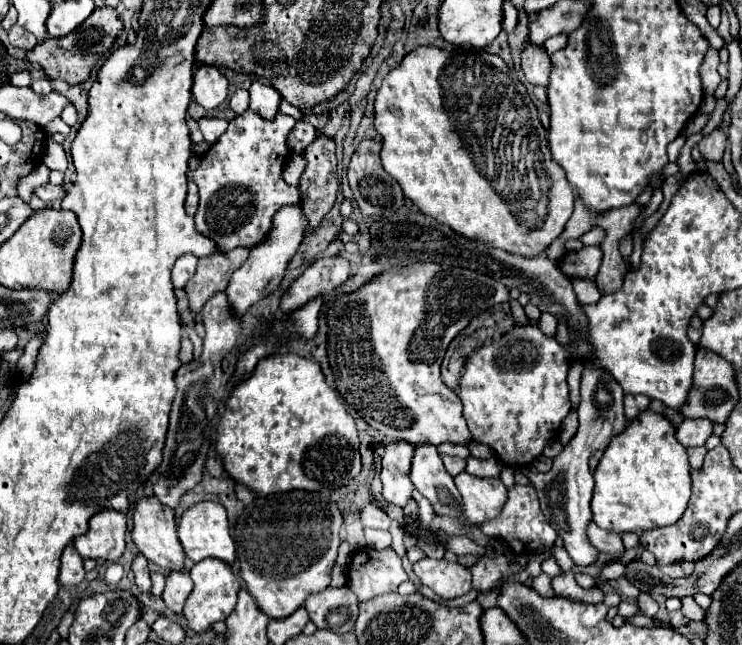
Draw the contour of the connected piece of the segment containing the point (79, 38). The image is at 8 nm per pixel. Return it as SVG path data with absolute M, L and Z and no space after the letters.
M97 7L91 13L91 17L87 17L75 31L71 31L69 35L65 35L61 39L45 39L45 41L37 43L37 47L31 49L25 59L29 63L43 65L43 71L47 73L49 79L67 81L69 85L85 83L89 79L95 63L101 59L101 53L105 55L111 49L113 41L121 33L121 29L123 29L123 23L113 7Z

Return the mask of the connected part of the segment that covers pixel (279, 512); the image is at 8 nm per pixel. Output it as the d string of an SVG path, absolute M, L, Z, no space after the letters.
M289 491L289 493L273 493L267 497L257 497L257 505L247 505L237 521L231 523L231 537L235 541L241 579L245 581L249 593L255 597L261 611L271 619L289 617L297 607L305 603L311 593L323 591L331 581L331 569L337 559L337 549L341 543L341 525L343 513L335 501L331 501L325 493L305 493L305 491Z

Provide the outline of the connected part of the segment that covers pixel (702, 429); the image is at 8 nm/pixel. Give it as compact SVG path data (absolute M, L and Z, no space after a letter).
M685 419L677 427L677 439L685 447L703 445L711 433L713 433L713 421L709 421L709 419Z

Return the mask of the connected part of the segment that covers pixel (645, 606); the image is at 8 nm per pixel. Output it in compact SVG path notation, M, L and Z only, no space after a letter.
M639 593L637 603L639 603L639 609L641 609L643 615L655 617L655 613L657 613L657 603L655 603L655 599L653 599L649 593Z

